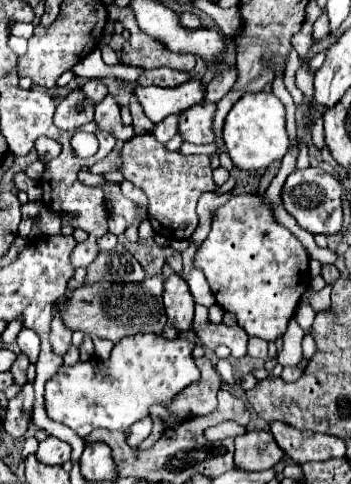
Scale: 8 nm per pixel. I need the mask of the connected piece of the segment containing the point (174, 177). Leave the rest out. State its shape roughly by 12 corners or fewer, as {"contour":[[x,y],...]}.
{"contour":[[153,134],[121,148],[121,174],[149,198],[155,234],[187,240],[215,190],[209,156]]}

